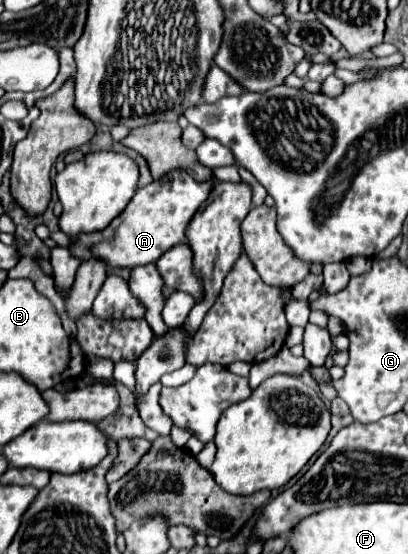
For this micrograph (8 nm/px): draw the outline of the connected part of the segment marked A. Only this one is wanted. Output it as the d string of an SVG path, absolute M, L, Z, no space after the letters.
M172 170L162 180L154 180L144 188L138 188L132 202L124 208L124 214L96 234L80 234L74 238L70 252L82 260L92 256L108 262L110 268L134 268L156 262L166 250L186 240L186 226L194 218L196 210L208 200L214 178L208 182L196 182L186 170Z

